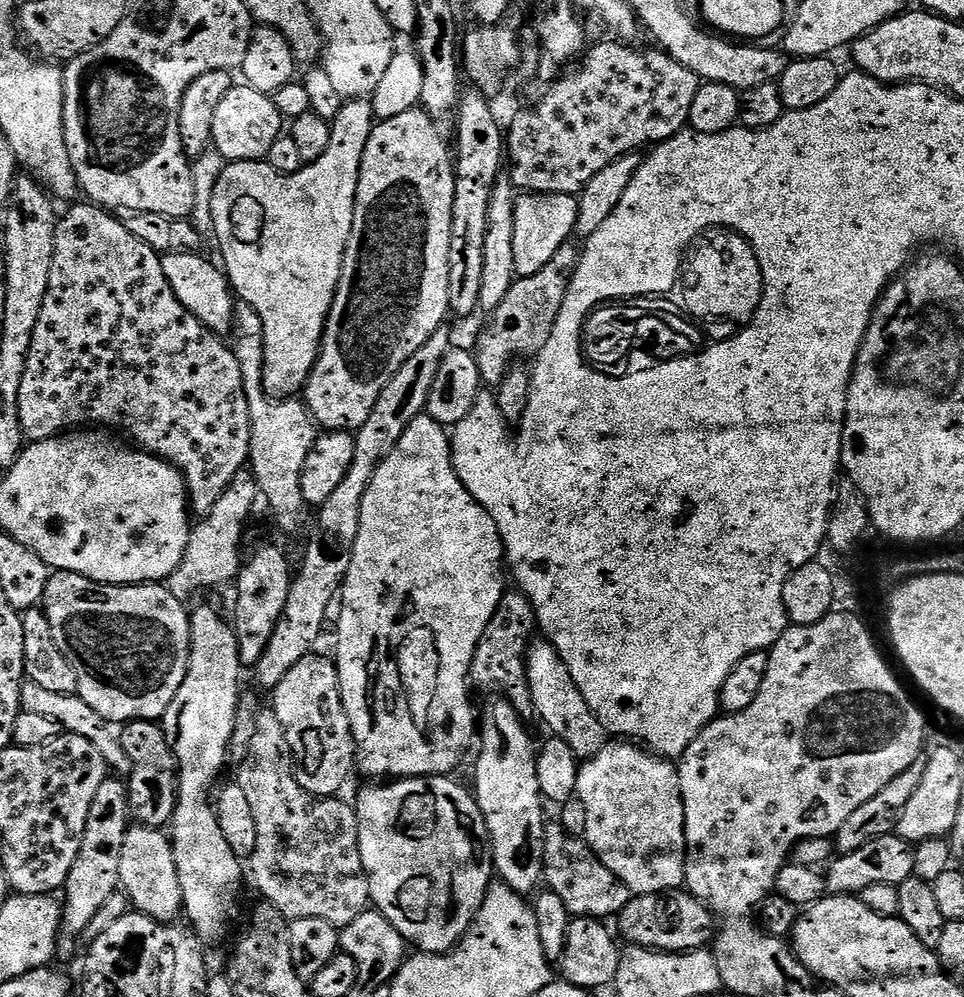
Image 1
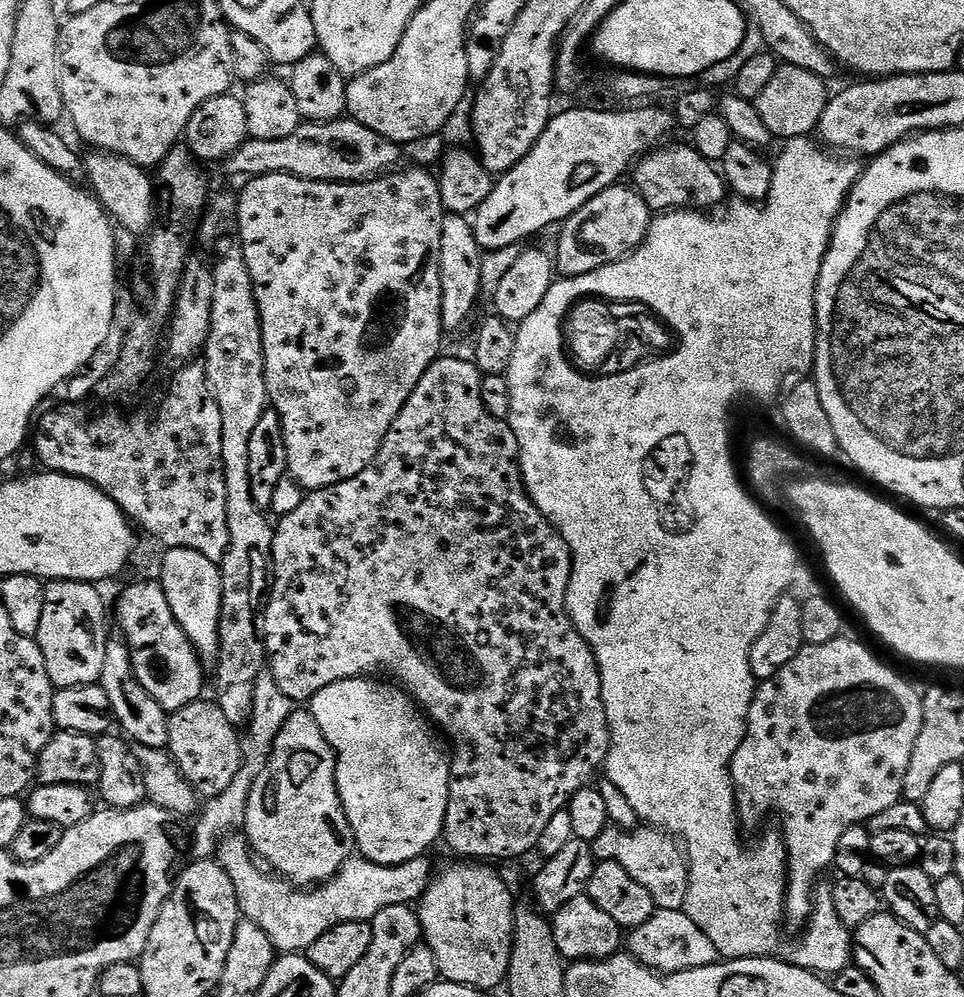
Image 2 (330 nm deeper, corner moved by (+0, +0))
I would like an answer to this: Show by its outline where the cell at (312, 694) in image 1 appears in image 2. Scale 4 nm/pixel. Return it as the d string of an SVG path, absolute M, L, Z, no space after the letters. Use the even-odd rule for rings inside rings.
M295 710L286 718L277 740L273 742L269 761L266 762L262 774L253 782L242 832L253 853L273 873L296 886L319 886L329 880L344 863L353 859L357 851L356 839L338 794L336 751L330 746L330 742L326 742L326 734L322 734L318 722L314 722L311 711Z

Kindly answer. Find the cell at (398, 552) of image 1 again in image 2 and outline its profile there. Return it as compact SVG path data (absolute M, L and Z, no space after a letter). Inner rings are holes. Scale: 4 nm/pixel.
M356 676L353 680L334 682L322 690L318 690L318 694L312 696L310 711L314 722L318 722L322 734L326 734L326 742L330 742L330 746L336 751L336 785L338 786L340 801L344 807L344 813L350 822L352 833L356 839L359 855L375 864L401 864L425 855L429 851L427 848L435 840L439 841L443 837L444 819L446 818L448 799L450 798L452 765L449 753L440 749L440 744L436 741L437 733L434 731L433 725L426 719L425 713L418 707L416 701L403 688L393 686L391 683L388 683L389 685L383 684L382 681L376 679L380 678Z

